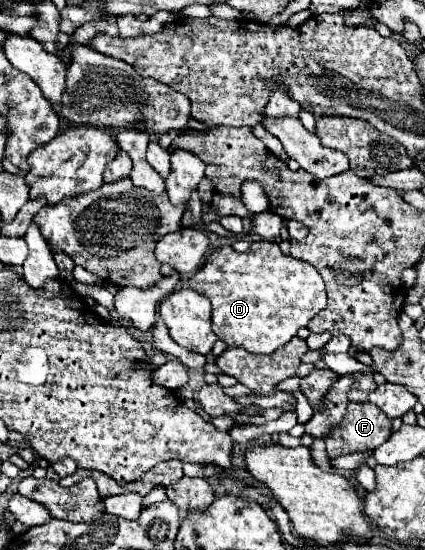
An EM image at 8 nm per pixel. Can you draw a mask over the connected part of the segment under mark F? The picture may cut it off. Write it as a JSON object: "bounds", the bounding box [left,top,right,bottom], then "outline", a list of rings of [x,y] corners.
{"bounds":[325,403,391,457],"outline":[[[349,403],[343,421],[325,437],[327,455],[339,457],[347,453],[375,451],[391,437],[391,419],[373,403]]]}

